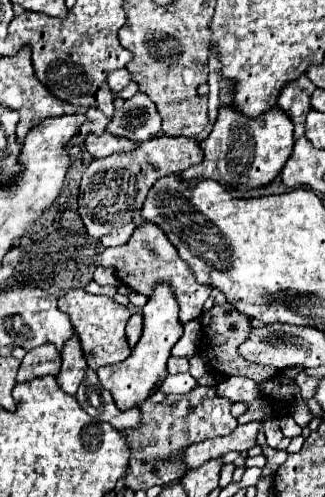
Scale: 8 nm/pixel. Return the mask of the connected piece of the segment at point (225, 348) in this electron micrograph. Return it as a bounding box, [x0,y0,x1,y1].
[201,293,277,381]

